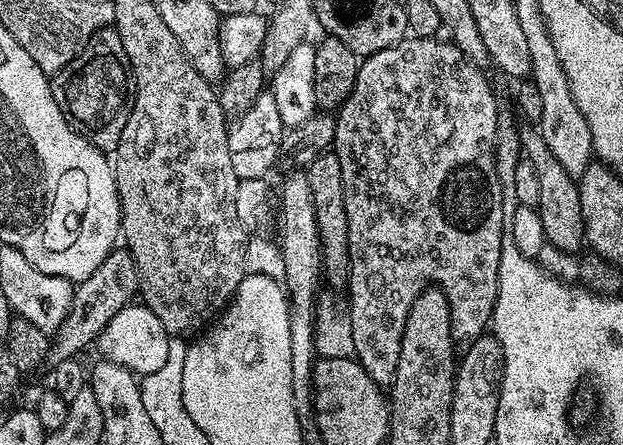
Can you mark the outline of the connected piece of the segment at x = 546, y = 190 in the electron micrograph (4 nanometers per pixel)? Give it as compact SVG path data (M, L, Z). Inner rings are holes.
M532 133L529 139L527 137L523 140L522 155L523 158L530 161L530 165L534 165L534 169L538 173L538 210L542 219L545 243L554 245L563 251L579 252L579 247L583 248L586 243L579 182L564 172L562 165L558 165L554 153L550 153L546 141L542 141L542 137L538 133Z

